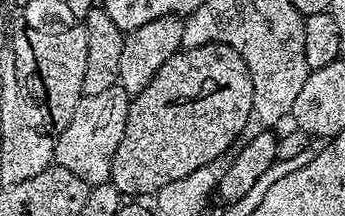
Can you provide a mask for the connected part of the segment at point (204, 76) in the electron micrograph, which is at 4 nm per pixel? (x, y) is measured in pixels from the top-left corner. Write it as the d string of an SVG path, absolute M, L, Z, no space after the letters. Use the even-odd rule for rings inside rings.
M203 44L197 48L184 48L176 52L166 62L166 66L162 66L162 70L158 70L158 74L154 76L150 82L150 86L146 90L142 90L137 96L131 97L128 106L128 121L126 122L126 130L122 142L118 146L116 156L112 160L112 178L111 183L116 184L120 192L124 193L128 198L146 198L160 191L162 186L170 186L170 182L178 182L178 178L186 178L186 174L194 174L194 170L198 170L202 166L206 166L210 162L221 159L225 154L224 151L235 142L239 141L245 135L244 127L247 126L248 120L253 119L252 107L254 106L254 82L252 75L248 69L247 62L242 58L242 54L238 50L234 50L234 46L229 44Z

